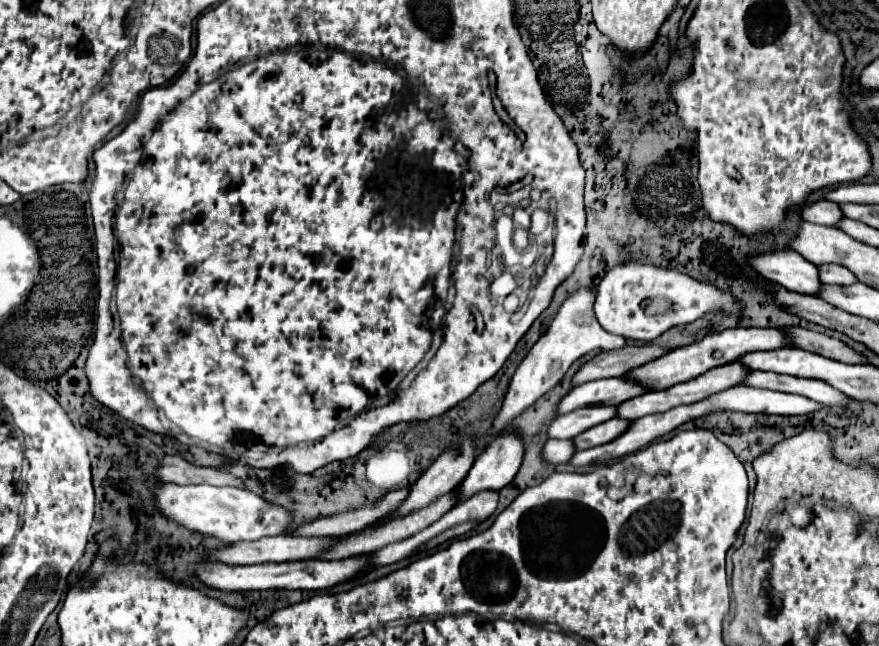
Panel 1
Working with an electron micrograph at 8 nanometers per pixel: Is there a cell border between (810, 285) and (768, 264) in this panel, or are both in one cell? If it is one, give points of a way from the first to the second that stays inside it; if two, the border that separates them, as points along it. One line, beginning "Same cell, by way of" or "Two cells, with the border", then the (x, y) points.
Same cell, by way of (809, 284)

